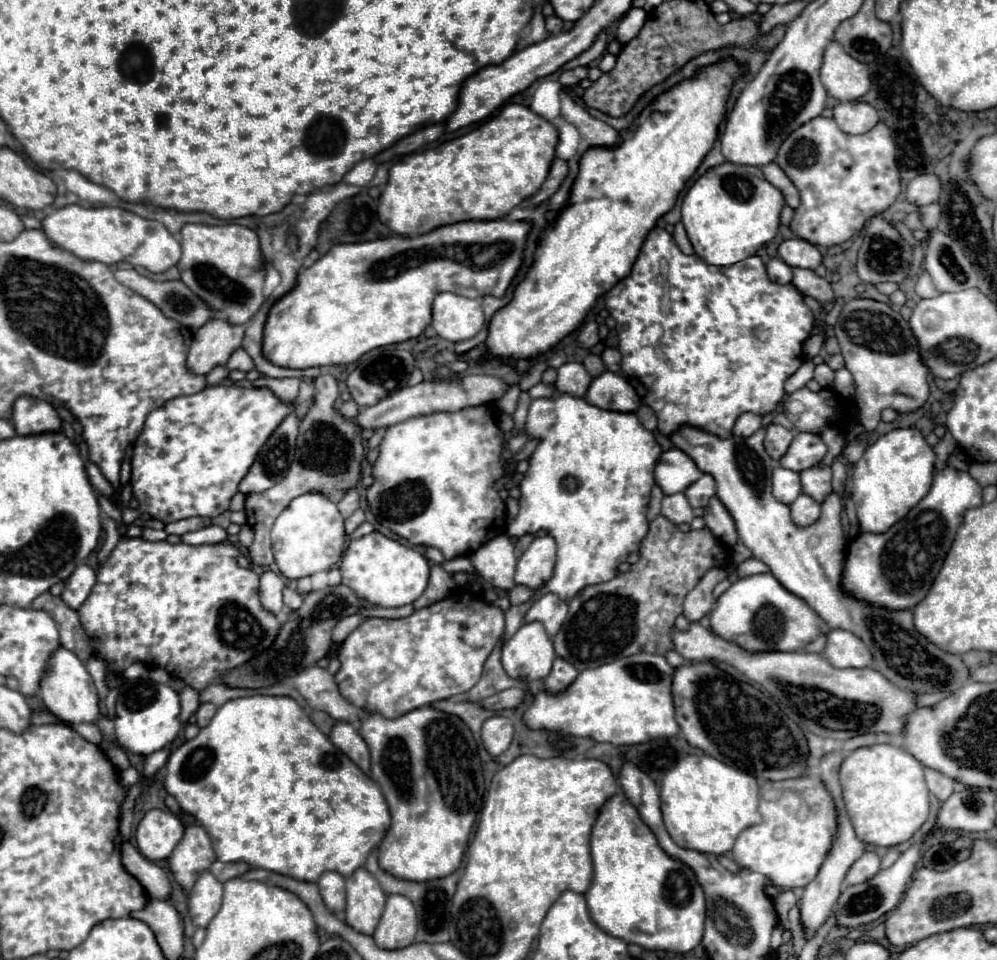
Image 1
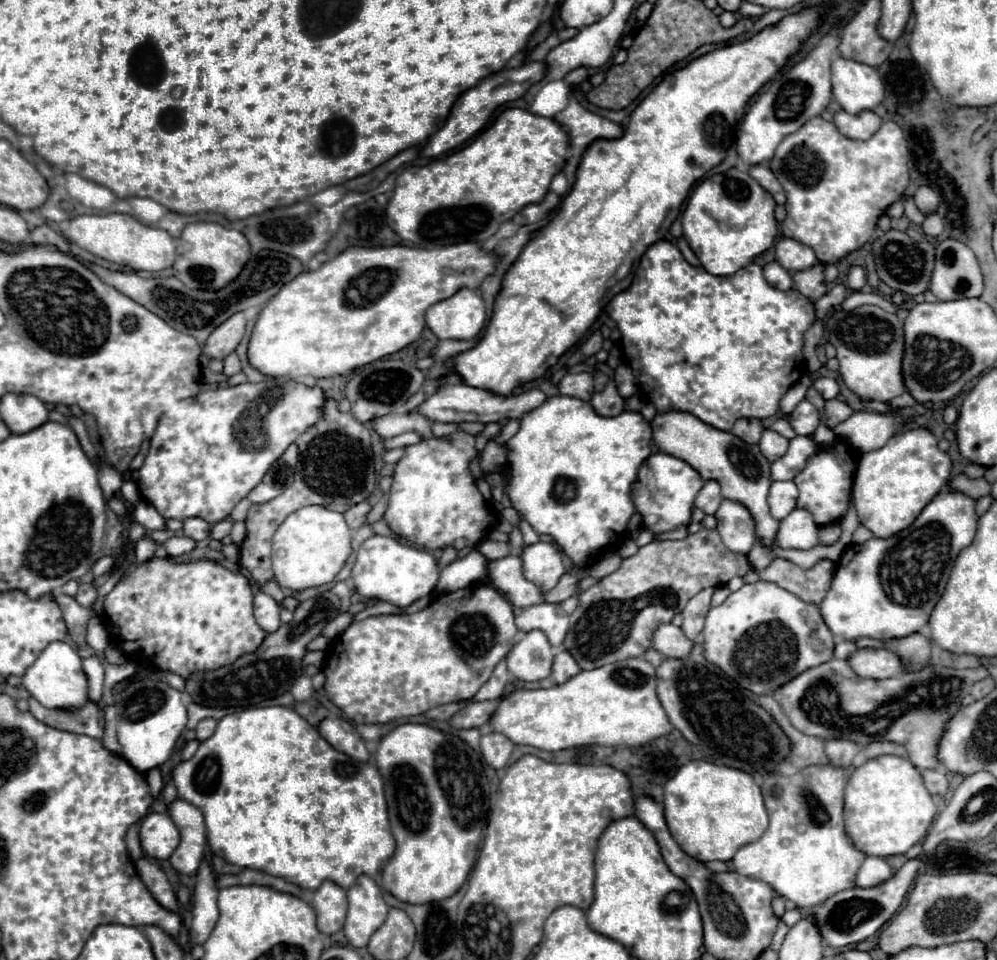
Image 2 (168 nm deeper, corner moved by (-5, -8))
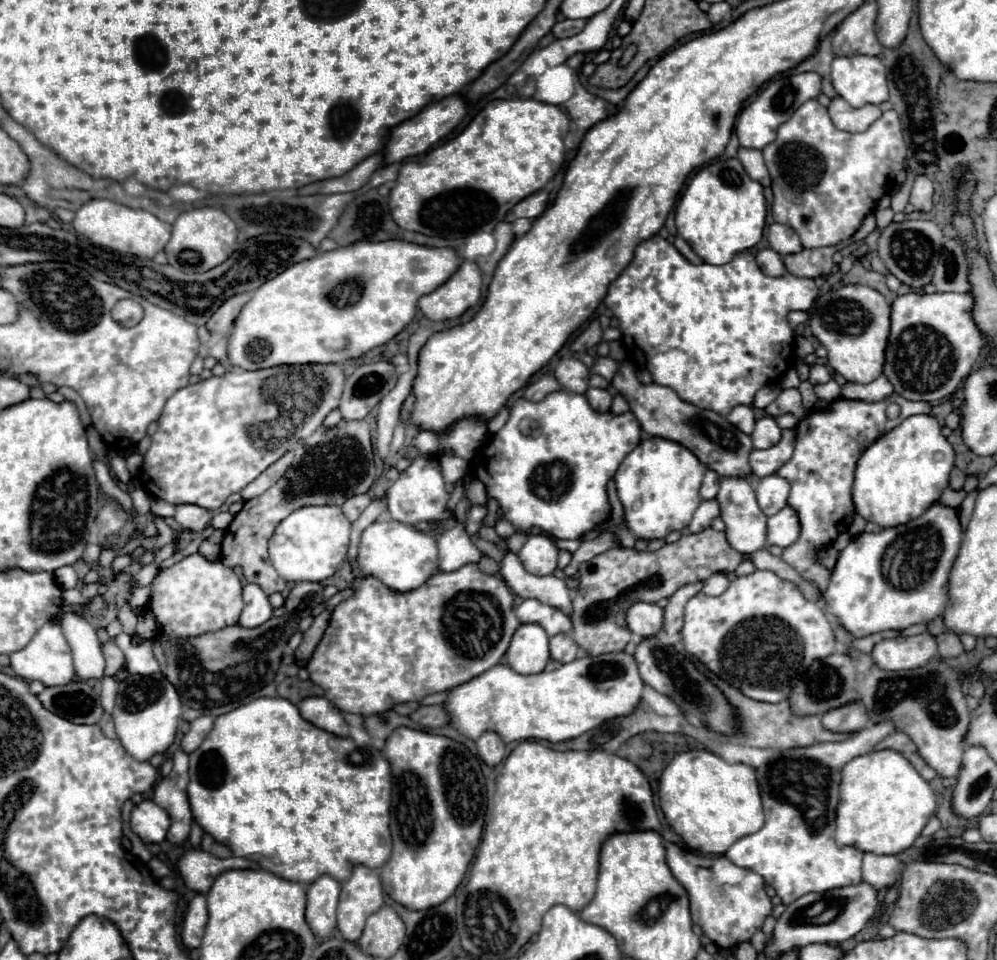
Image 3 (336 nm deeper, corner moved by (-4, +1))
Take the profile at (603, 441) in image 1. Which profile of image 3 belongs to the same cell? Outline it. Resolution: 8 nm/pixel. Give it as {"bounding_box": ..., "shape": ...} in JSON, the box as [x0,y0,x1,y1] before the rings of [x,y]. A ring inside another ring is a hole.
{"bounding_box":[470,390,642,538],"shape":[[[558,390],[554,394],[548,394],[542,402],[530,402],[530,400],[524,400],[524,398],[518,398],[514,404],[512,404],[512,410],[510,410],[510,418],[508,422],[504,424],[504,428],[492,436],[492,440],[488,442],[488,446],[480,448],[478,454],[470,460],[470,472],[484,482],[486,490],[488,490],[488,496],[496,498],[500,502],[500,508],[504,512],[504,516],[514,524],[514,528],[518,532],[528,532],[532,526],[538,526],[546,532],[550,532],[552,536],[556,538],[580,538],[584,536],[586,532],[590,532],[596,524],[594,520],[608,520],[610,518],[610,512],[612,512],[612,506],[610,506],[610,500],[608,500],[608,492],[606,492],[606,486],[608,482],[614,478],[618,466],[622,464],[622,458],[626,454],[630,454],[630,450],[634,450],[634,446],[638,446],[640,442],[640,434],[642,434],[642,428],[640,428],[640,422],[636,420],[636,416],[632,412],[624,412],[624,414],[618,414],[614,416],[612,412],[606,412],[606,414],[598,414],[596,410],[590,410],[590,404],[586,402],[586,398],[582,394],[574,394],[574,392],[568,392],[568,390]]]}

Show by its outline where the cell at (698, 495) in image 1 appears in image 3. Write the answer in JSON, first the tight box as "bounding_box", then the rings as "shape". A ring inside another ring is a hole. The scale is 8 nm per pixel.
{"bounding_box":[700,470,720,500],"shape":[[[708,470],[704,474],[702,486],[700,486],[700,498],[702,500],[712,500],[718,494],[718,486],[720,486],[720,476],[714,470]]]}

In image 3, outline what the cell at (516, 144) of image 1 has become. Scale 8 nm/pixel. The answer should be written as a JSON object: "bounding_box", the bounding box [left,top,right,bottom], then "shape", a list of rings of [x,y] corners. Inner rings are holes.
{"bounding_box":[388,98,570,240],"shape":[[[534,98],[492,100],[456,138],[449,138],[444,144],[432,148],[430,154],[420,160],[408,160],[402,164],[388,200],[394,222],[404,230],[426,236],[442,236],[448,240],[464,238],[474,232],[492,232],[512,206],[542,190],[560,170],[564,162],[564,136],[568,128],[570,120],[558,106],[550,106]]]}

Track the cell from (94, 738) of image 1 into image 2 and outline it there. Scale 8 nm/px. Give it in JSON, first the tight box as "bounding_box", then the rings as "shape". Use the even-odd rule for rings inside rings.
{"bounding_box":[29,699,103,739],"shape":[[[29,699],[29,711],[49,727],[69,733],[83,733],[95,739],[103,737],[103,729],[99,727],[99,707],[93,701],[87,701],[75,709],[47,709],[37,699]]]}

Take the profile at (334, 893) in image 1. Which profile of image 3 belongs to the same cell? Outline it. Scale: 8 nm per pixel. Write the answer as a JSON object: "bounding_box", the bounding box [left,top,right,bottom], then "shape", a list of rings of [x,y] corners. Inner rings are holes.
{"bounding_box":[306,876,340,936],"shape":[[[320,876],[308,886],[308,904],[306,904],[306,922],[316,936],[330,936],[336,928],[336,910],[338,910],[340,882],[330,876]]]}

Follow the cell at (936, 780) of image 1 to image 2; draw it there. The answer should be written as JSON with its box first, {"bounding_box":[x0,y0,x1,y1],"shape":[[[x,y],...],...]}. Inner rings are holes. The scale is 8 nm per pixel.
{"bounding_box":[921,771,947,795],"shape":[[[921,771],[921,777],[925,781],[925,787],[929,789],[929,793],[933,795],[945,795],[947,791],[947,777],[941,771]]]}

